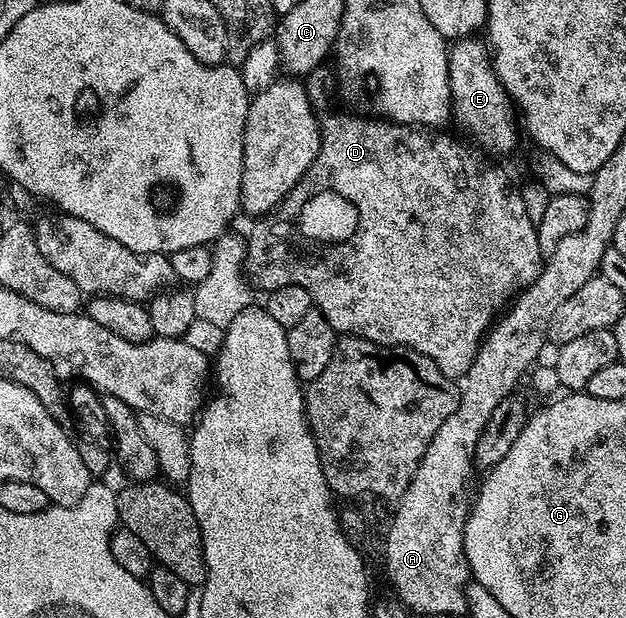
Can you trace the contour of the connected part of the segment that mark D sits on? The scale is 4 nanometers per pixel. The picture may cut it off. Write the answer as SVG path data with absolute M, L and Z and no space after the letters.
M328 108L319 109L318 119L320 149L314 162L277 208L251 221L252 233L247 233L244 254L244 271L249 281L257 289L264 288L265 293L282 286L302 286L302 290L310 294L315 311L324 315L337 334L361 336L364 340L393 348L412 348L431 358L438 370L442 370L442 374L446 374L453 382L459 381L466 370L470 370L482 337L497 315L496 308L503 309L510 298L535 284L538 274L542 274L544 269L546 257L538 246L537 221L533 213L532 216L528 213L523 194L512 185L511 178L502 169L480 168L479 158L462 141L447 136L444 130L398 124L387 118L371 120L368 116L351 116L348 112L331 112Z

